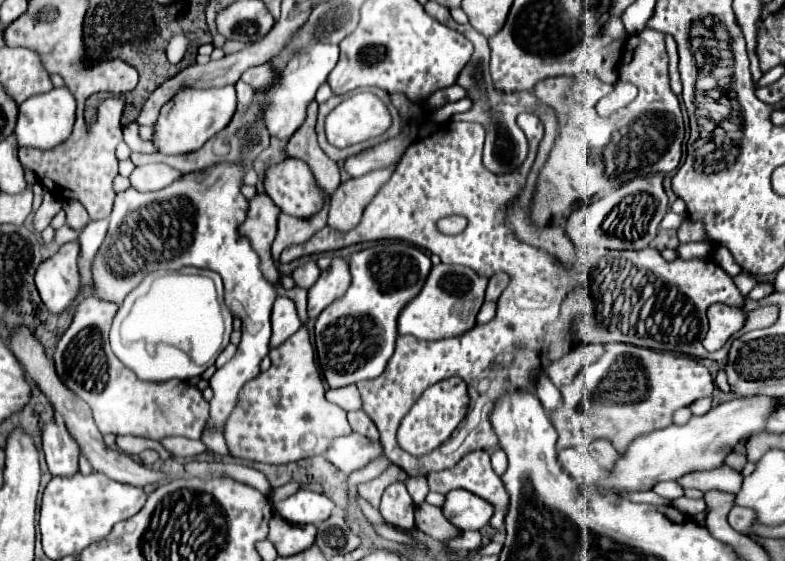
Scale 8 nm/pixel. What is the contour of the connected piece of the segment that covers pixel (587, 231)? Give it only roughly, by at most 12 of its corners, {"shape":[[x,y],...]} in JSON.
{"shape":[[664,175],[636,177],[566,221],[576,247],[644,249],[668,211]]}

